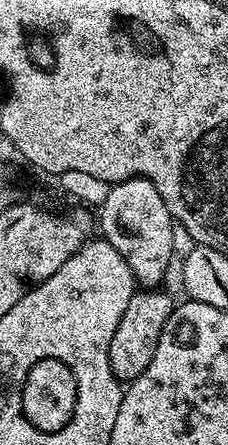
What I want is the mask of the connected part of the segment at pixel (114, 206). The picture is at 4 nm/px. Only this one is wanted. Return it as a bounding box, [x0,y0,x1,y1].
[98,178,175,289]

